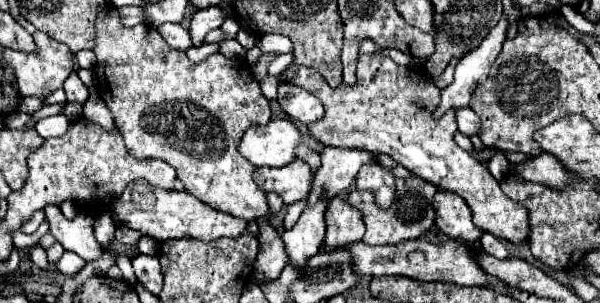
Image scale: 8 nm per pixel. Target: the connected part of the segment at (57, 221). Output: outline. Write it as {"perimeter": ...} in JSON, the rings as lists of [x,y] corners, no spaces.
{"perimeter":[[[47,206],[43,208],[43,212],[47,222],[51,224],[51,234],[65,250],[75,252],[87,262],[101,258],[103,248],[93,236],[93,218],[89,214],[81,212],[81,216],[77,216],[75,220],[67,220],[61,214],[59,206]]]}

